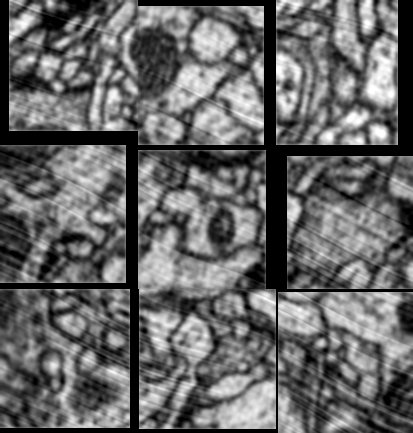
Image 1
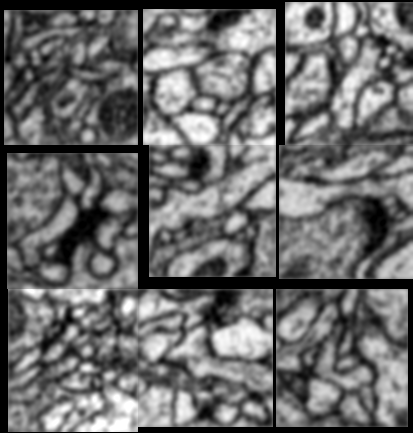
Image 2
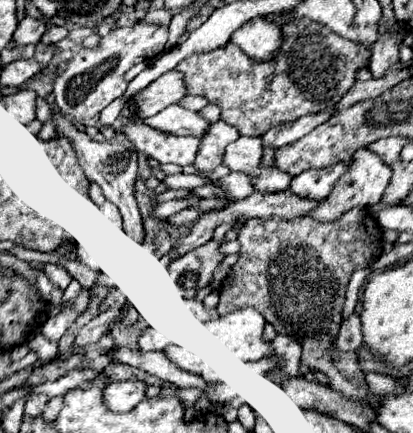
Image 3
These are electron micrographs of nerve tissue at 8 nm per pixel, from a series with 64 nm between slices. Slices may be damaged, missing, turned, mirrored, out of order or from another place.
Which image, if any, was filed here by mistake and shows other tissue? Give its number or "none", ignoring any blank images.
none

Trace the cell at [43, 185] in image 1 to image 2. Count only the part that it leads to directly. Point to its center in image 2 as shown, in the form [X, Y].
[53, 272]

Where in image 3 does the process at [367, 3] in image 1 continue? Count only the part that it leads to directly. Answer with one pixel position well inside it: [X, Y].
[369, 13]

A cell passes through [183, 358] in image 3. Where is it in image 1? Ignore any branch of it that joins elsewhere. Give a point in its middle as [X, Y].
[296, 318]

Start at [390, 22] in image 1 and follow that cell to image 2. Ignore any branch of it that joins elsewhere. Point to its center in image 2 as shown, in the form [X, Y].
[402, 74]

